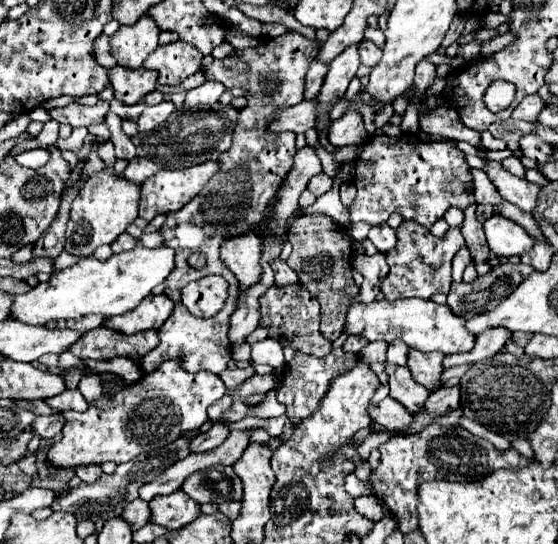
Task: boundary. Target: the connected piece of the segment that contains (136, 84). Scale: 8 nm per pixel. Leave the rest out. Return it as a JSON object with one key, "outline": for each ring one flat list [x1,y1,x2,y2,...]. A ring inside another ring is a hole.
{"outline":[[114,66,110,70,110,82,114,88,114,98,124,104,136,104,144,98,144,94,156,90,158,76,146,68,122,68]]}

